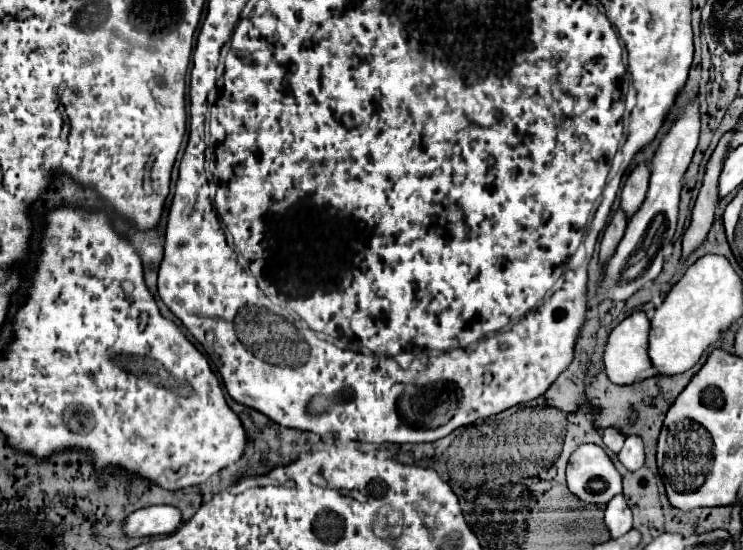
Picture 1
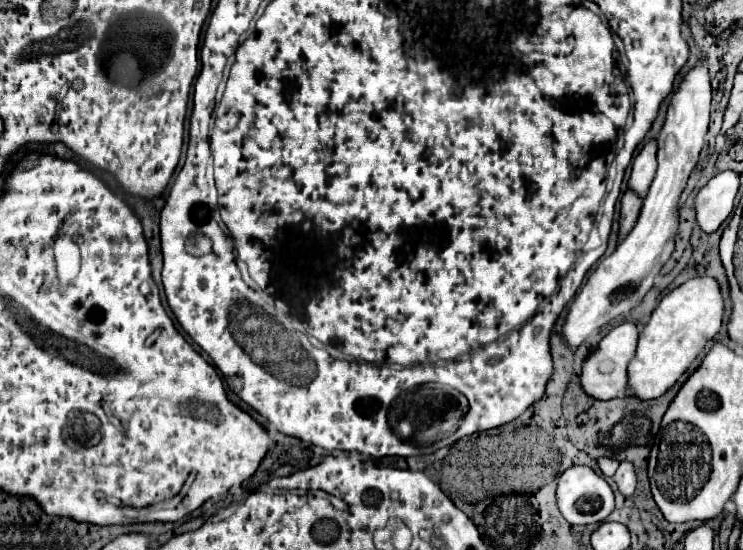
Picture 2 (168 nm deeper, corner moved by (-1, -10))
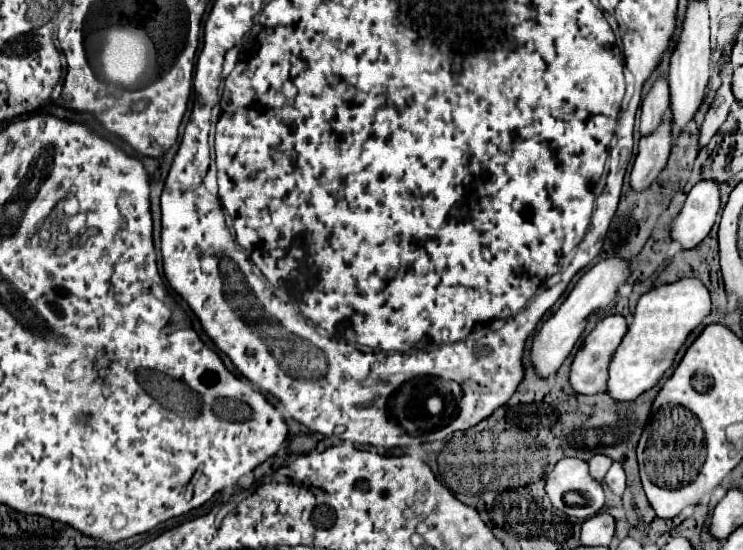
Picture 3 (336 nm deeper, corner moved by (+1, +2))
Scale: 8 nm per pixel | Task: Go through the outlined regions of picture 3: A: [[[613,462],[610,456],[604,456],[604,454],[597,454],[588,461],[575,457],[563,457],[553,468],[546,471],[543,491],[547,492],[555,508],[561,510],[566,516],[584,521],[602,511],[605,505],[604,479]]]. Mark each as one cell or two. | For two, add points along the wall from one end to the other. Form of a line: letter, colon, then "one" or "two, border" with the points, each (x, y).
A: two, border (588, 461), (588, 472), (590, 475), (603, 483)

